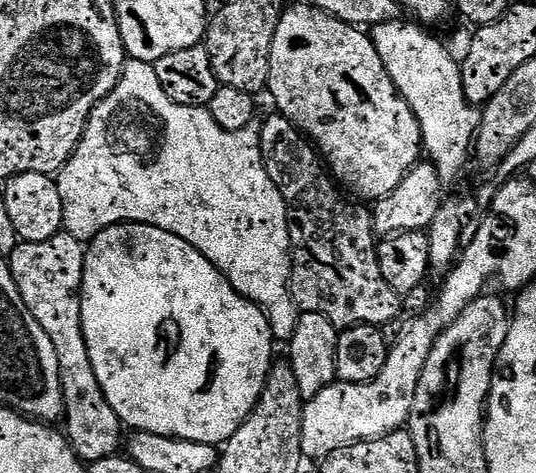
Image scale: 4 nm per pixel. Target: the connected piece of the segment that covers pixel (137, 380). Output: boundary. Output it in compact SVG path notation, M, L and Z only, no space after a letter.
M113 225L102 233L97 233L86 249L86 270L82 276L82 329L84 343L87 344L88 359L91 360L92 371L102 388L107 403L116 411L119 421L127 430L139 433L151 433L160 437L175 437L192 443L204 443L215 447L225 446L254 412L259 397L266 385L266 377L275 356L275 338L270 331L270 323L266 314L253 301L248 300L230 286L221 271L196 247L184 243L176 235L168 231L160 231L160 227L151 225Z

